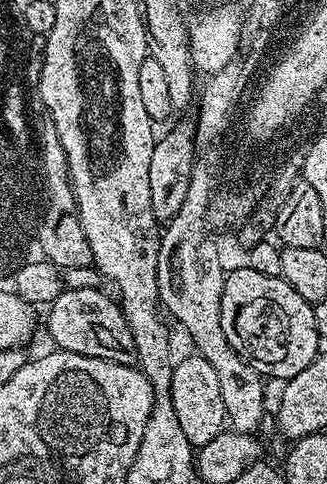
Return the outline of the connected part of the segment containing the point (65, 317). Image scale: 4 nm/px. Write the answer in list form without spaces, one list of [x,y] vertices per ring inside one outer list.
[[[66,288],[48,305],[46,328],[63,352],[75,352],[85,356],[104,358],[117,364],[135,363],[138,347],[132,338],[132,330],[124,318],[119,301],[113,295],[105,296],[101,288]]]

